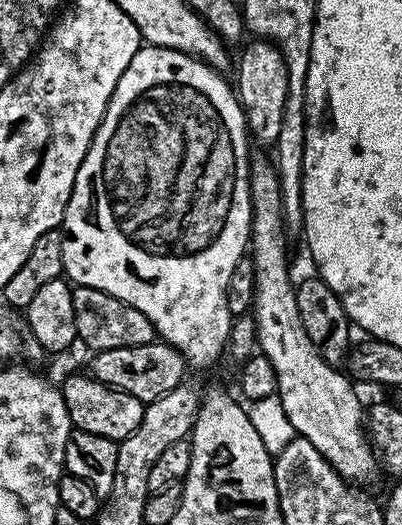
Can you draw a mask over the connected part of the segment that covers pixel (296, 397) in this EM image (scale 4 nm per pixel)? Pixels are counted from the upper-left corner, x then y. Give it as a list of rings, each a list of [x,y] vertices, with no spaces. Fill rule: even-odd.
[[[255,156],[250,162],[250,215],[256,271],[252,306],[258,333],[256,345],[278,376],[276,396],[297,436],[308,439],[340,476],[351,482],[366,481],[374,468],[379,468],[380,461],[364,428],[364,405],[354,394],[351,378],[341,368],[328,364],[312,347],[312,339],[308,339],[308,331],[300,323],[300,311],[296,311],[296,285],[293,280],[290,282],[290,269],[286,266],[288,230],[282,219],[282,196],[273,160]]]

